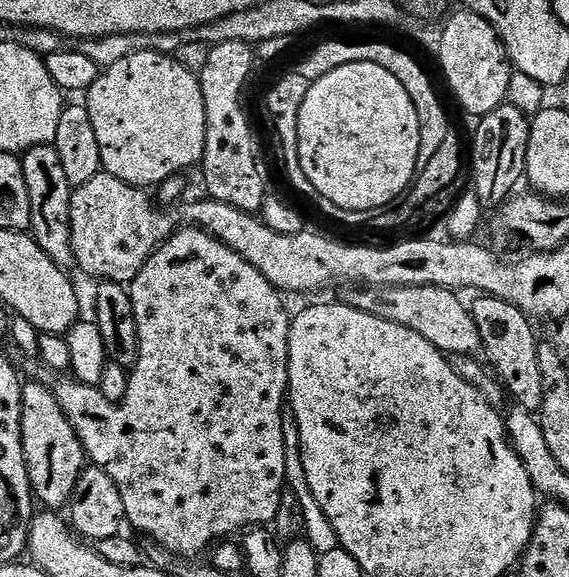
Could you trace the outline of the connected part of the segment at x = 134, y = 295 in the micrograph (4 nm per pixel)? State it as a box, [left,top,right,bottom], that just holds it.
[53,226,292,561]

